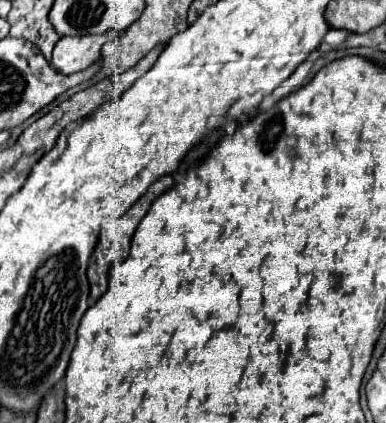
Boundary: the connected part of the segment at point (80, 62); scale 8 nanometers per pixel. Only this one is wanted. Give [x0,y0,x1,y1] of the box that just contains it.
[51,32,115,74]

